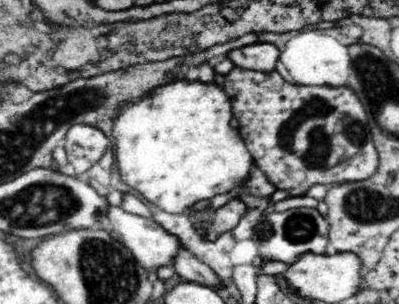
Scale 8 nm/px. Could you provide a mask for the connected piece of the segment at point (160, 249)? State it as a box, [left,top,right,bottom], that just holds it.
[101,207,183,281]

